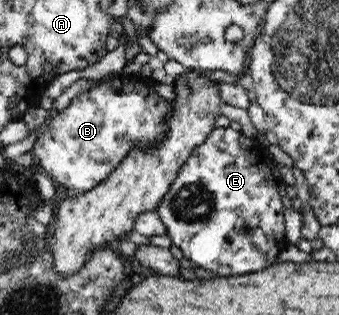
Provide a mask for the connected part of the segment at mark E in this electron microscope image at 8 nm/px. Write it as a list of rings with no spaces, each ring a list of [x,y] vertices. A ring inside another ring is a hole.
[[[231,126],[214,128],[211,134],[204,140],[204,143],[195,147],[194,151],[188,156],[186,163],[184,163],[181,171],[176,176],[174,183],[168,189],[169,192],[164,195],[155,210],[158,212],[162,222],[166,224],[168,236],[172,239],[173,245],[179,247],[183,251],[185,258],[192,261],[196,267],[202,267],[206,270],[208,269],[208,271],[216,271],[220,276],[251,274],[274,265],[278,255],[280,255],[280,252],[288,244],[284,231],[285,209],[280,198],[280,193],[278,192],[278,178],[274,177],[276,164],[274,158],[272,158],[272,154],[256,138],[248,138],[241,130],[236,131]]]

